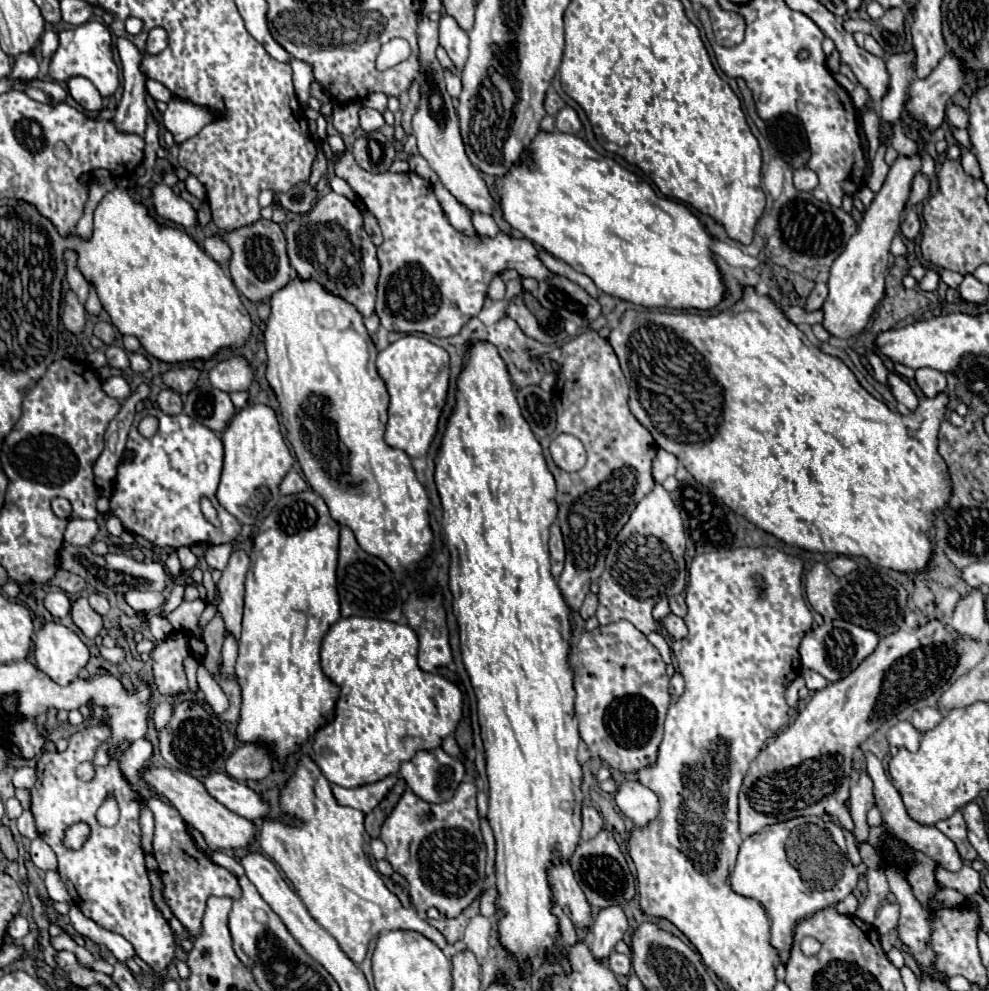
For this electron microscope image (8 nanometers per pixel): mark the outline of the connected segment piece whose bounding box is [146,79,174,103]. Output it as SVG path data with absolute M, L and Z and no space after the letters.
M150 79L148 83L146 83L146 89L148 89L148 93L150 93L150 97L152 99L156 99L156 101L170 101L174 95L172 95L172 91L168 91L168 87L164 87L162 83L156 83L154 79Z

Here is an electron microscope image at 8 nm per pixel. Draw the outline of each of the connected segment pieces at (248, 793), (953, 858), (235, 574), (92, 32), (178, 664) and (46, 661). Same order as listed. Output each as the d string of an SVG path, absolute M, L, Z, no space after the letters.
M212 773L204 781L204 785L216 801L246 819L264 819L270 813L268 801L264 801L254 789L244 783L238 783L226 773Z
M866 753L866 765L868 765L868 775L870 775L872 783L874 783L874 797L876 797L878 809L880 809L880 813L882 813L882 825L886 827L886 831L888 831L890 835L894 835L894 837L904 839L912 849L916 849L916 851L928 855L928 857L930 857L932 861L936 861L940 867L944 867L944 869L948 869L948 871L958 871L964 863L962 863L962 857L958 855L954 843L952 843L942 831L938 831L936 827L920 825L920 823L916 823L914 819L908 817L906 807L904 807L904 803L902 803L902 799L900 799L900 793L896 791L896 787L894 787L894 785L890 783L890 779L886 777L880 759L876 759L872 753Z
M236 549L230 555L226 569L222 571L222 579L218 583L218 591L222 601L218 611L226 623L226 631L234 637L240 637L242 631L242 607L244 607L244 581L250 567L250 557L246 551Z
M88 21L74 29L62 29L58 33L58 39L60 45L50 61L50 77L54 81L60 83L72 75L82 75L96 85L102 97L110 97L118 89L120 81L118 81L118 67L114 63L114 53L112 53L112 33L104 23Z
M172 633L166 643L156 645L152 651L154 679L162 695L178 695L188 689L182 661L190 653L188 637L184 633Z
M48 621L34 635L34 657L42 669L58 685L68 685L88 663L90 653L82 639L68 627Z

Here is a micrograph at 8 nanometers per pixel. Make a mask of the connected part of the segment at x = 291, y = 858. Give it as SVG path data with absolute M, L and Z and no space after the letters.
M302 755L298 759L294 775L282 787L280 809L284 815L298 819L300 825L294 825L294 823L284 825L280 821L266 819L262 823L262 829L258 835L260 847L264 849L266 855L270 855L270 859L274 859L274 863L278 863L284 869L288 879L294 883L298 897L310 911L310 915L338 941L342 951L354 963L360 963L364 959L364 951L368 949L370 939L374 939L382 931L390 931L390 929L418 931L424 937L428 937L430 941L434 941L440 949L444 949L448 945L446 937L436 927L432 927L424 917L420 917L420 913L416 909L402 907L400 899L392 891L388 891L382 877L370 867L368 857L364 853L364 813L358 809L342 807L336 803L336 797L332 795L330 781L324 777L320 767L308 755Z

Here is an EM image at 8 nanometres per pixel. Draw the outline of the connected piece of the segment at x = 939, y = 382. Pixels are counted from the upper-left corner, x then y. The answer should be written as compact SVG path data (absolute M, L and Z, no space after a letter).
M924 367L924 369L916 371L916 383L926 397L936 397L938 393L942 393L946 389L944 373L940 373L936 369L930 369L930 367Z

